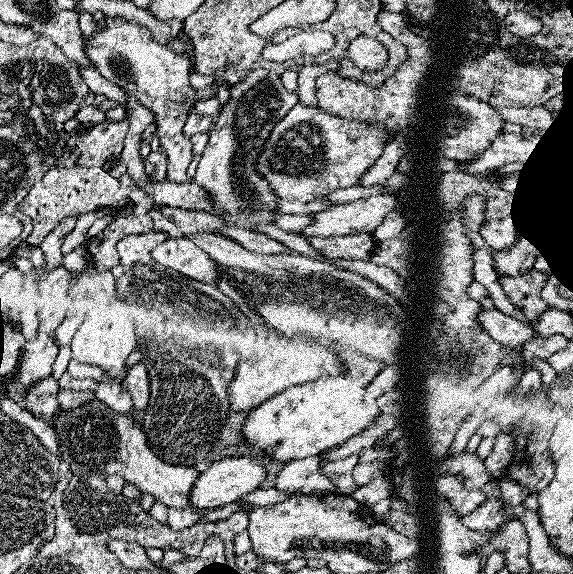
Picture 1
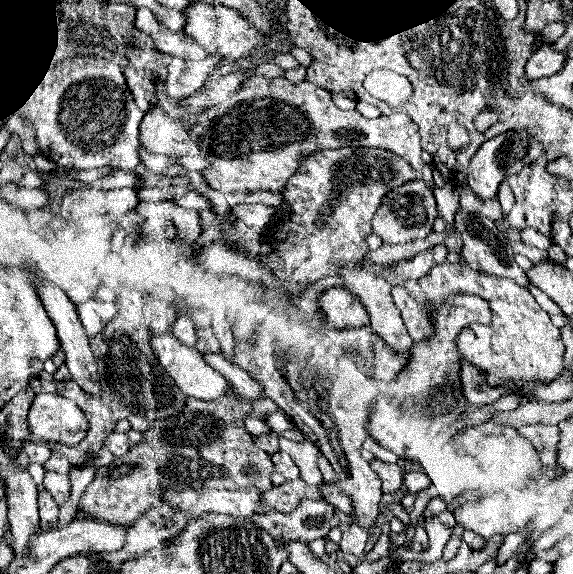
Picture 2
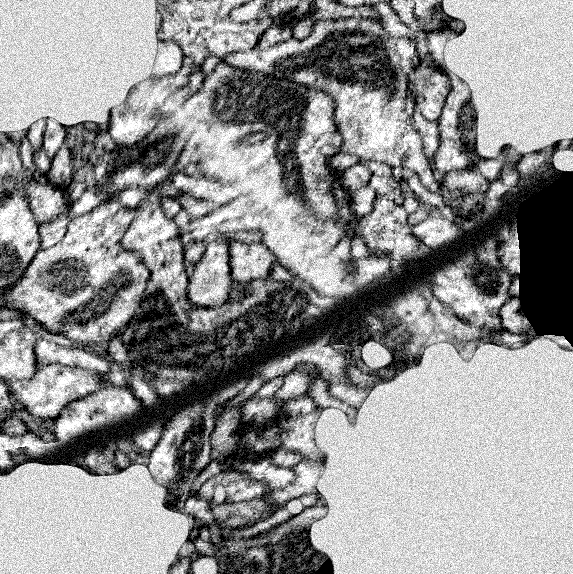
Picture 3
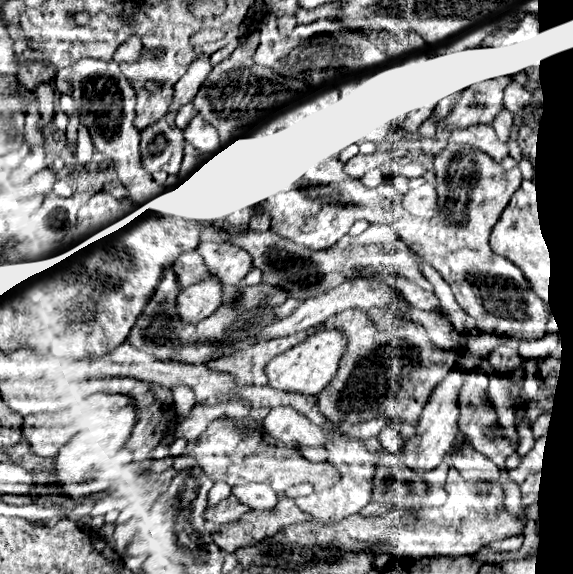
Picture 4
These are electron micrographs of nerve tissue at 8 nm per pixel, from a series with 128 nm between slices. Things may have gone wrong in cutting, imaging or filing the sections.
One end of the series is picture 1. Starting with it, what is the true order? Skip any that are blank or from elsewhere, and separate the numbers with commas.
1, 2, 3, 4

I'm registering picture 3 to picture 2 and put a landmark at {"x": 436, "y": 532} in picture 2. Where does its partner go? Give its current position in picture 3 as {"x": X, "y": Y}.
{"x": 86, "y": 464}

